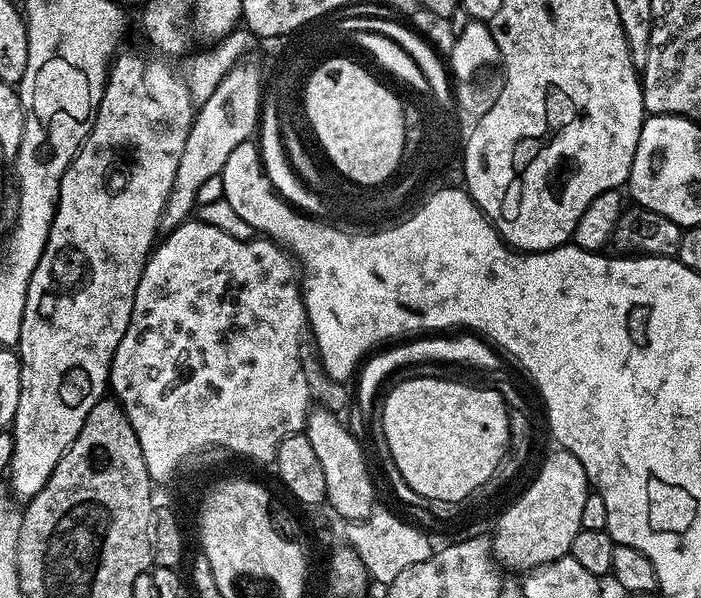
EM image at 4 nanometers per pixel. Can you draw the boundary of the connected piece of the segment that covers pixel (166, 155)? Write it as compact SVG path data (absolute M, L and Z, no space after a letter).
M122 52L111 61L108 69L108 81L104 84L104 93L100 99L100 106L96 109L88 137L80 145L80 151L72 159L72 165L64 171L64 177L60 183L60 201L56 203L56 213L54 214L54 222L50 226L48 241L44 247L42 258L28 283L26 306L22 314L22 330L18 345L20 397L18 398L16 418L10 425L14 454L6 473L6 480L10 485L11 493L24 502L31 500L38 494L38 490L42 490L42 486L46 486L50 474L54 474L54 466L58 466L58 462L64 457L66 450L74 442L74 438L78 438L78 430L82 430L82 422L86 422L90 410L94 410L94 406L99 400L105 399L106 389L109 387L112 375L112 359L118 350L118 342L122 342L122 334L126 334L126 326L130 326L130 314L134 310L134 294L138 290L142 270L146 266L148 257L152 255L154 243L157 241L156 232L158 233L161 229L160 219L170 196L174 174L178 174L178 158L182 158L182 146L186 146L186 138L192 125L194 105L189 85L185 81L183 84L172 73L171 66L164 60L147 60L146 57L139 56L136 52Z

